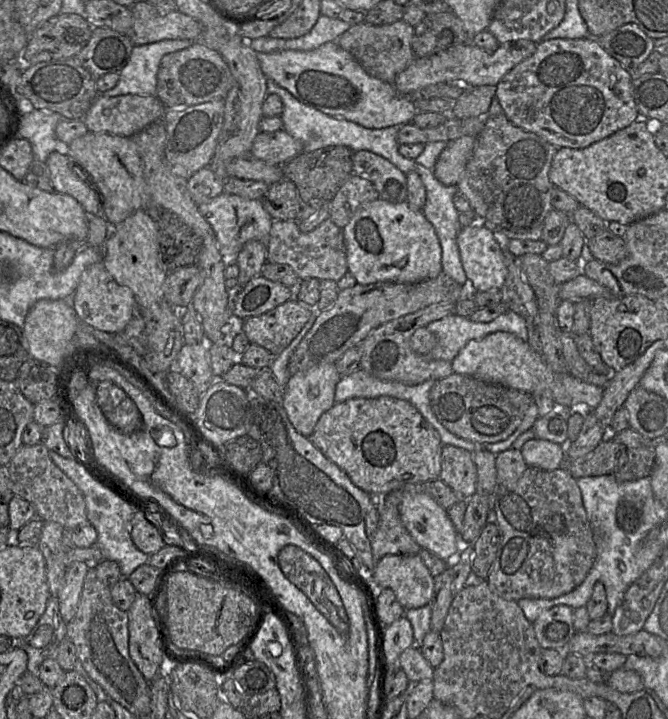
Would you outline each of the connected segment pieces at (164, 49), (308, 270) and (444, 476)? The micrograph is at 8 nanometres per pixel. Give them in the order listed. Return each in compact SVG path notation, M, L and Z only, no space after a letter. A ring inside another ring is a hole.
M187 39L162 40L155 43L135 45L128 63L119 72L115 87L99 95L156 96L157 73L161 59L169 53L188 48L194 41Z
M330 218L311 232L302 232L295 220L274 220L270 229L267 261L291 266L301 281L318 278L337 282L348 272L343 229Z
M444 445L441 452L439 479L467 500L477 492L477 469L472 452L452 445Z

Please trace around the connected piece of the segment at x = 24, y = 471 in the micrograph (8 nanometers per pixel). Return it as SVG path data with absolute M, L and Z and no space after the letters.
M43 444L22 445L7 464L10 475L10 493L29 501L36 515L43 521L59 523L65 530L88 524L86 502L82 492L67 475L57 467Z

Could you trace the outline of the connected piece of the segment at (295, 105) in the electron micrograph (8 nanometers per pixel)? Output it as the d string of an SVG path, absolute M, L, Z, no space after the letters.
M271 79L267 80L267 91L268 94L276 94L281 98L283 103L283 111L280 115L283 122L282 129L302 142L304 152L311 152L327 146L337 145L346 146L353 152L367 150L384 157L407 175L410 171L414 170L415 163L433 170L439 155L448 143L445 141L428 142L425 144L423 152L417 158L409 159L402 156L399 152L400 144L397 141L397 134L401 126L368 129L343 118L329 116L300 102L289 91Z

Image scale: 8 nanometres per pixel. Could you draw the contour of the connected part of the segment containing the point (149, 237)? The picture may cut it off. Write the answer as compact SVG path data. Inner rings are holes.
M136 210L112 227L105 245L103 266L118 284L133 292L138 308L149 308L165 301L163 284L168 271L161 262L158 226L145 210Z

